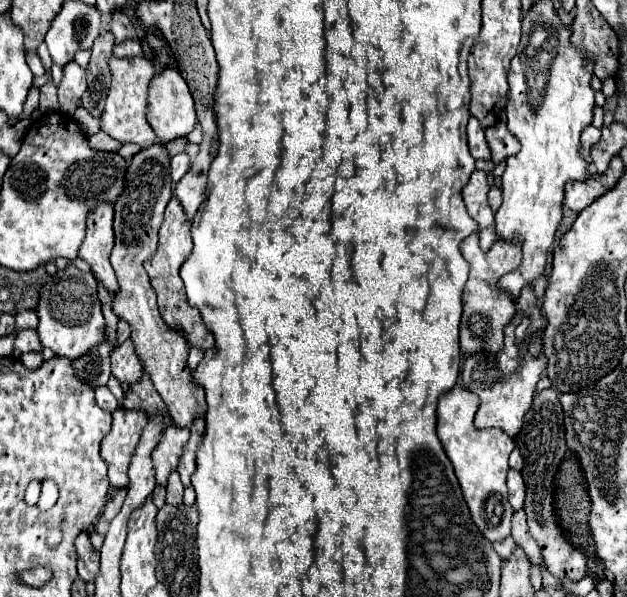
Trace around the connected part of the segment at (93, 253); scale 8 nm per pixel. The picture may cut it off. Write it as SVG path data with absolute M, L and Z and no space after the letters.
M102 202L88 216L86 238L80 246L80 258L86 260L92 268L92 274L104 284L104 288L114 296L118 292L118 280L110 264L110 254L114 248L114 230L112 230L114 210L110 204Z

